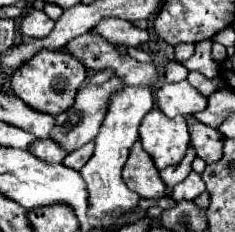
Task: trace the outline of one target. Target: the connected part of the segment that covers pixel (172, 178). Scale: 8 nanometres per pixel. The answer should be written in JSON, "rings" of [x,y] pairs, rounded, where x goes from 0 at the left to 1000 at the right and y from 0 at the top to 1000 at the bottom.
{"rings":[[[809,625],[809,642],[800,642],[791,677],[774,685],[774,703],[681,737],[681,746],[689,746],[689,772],[698,772],[698,789],[706,789],[715,815],[732,815],[749,789],[766,789],[766,780],[783,780],[783,772],[800,763],[800,746],[817,737],[817,728],[809,728],[809,703],[826,694],[826,677],[834,677],[834,651],[826,651],[826,634]]]}

